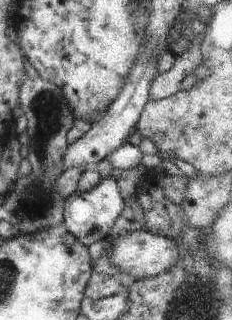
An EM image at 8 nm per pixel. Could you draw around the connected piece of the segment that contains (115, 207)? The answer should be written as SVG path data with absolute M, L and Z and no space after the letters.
M113 176L101 179L91 191L87 193L73 193L63 201L64 223L69 231L73 233L85 245L105 241L111 231L112 225L123 211L124 197L120 193L117 181Z

